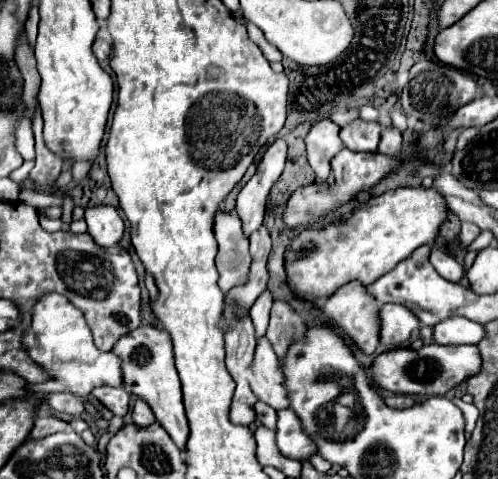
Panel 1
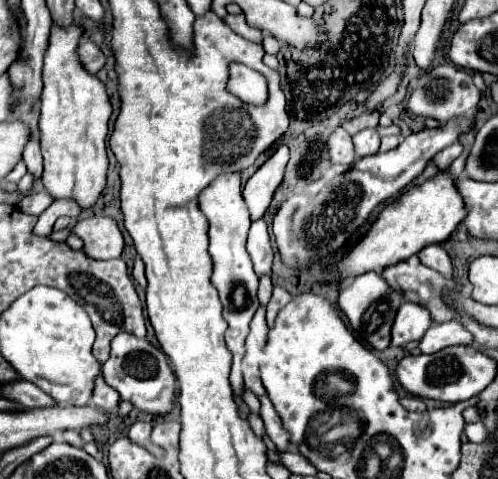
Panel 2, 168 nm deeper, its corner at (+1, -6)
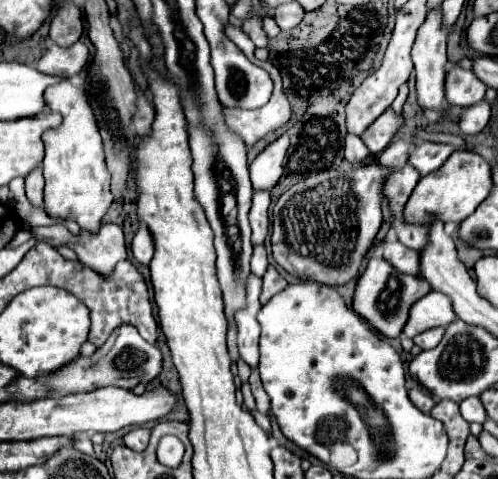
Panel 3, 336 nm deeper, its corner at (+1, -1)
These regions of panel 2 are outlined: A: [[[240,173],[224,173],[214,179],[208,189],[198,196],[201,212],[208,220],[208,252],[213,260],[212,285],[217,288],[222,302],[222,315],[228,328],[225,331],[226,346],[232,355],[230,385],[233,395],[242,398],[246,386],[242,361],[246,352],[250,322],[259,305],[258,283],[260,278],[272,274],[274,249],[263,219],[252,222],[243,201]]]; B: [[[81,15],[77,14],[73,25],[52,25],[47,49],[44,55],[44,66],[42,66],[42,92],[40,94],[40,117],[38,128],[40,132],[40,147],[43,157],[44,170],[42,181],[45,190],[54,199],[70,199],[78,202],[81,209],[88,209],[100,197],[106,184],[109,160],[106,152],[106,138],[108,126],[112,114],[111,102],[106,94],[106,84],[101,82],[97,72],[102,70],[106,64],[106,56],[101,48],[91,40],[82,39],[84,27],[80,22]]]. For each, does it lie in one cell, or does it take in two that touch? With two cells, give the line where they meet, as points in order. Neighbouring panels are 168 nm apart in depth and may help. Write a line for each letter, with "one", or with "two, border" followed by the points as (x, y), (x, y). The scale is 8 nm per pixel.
A: two, border (252, 222), (247, 230), (245, 246), (252, 262), (253, 271), (259, 278)
B: two, border (83, 41), (77, 46), (77, 57), (89, 72), (95, 74)

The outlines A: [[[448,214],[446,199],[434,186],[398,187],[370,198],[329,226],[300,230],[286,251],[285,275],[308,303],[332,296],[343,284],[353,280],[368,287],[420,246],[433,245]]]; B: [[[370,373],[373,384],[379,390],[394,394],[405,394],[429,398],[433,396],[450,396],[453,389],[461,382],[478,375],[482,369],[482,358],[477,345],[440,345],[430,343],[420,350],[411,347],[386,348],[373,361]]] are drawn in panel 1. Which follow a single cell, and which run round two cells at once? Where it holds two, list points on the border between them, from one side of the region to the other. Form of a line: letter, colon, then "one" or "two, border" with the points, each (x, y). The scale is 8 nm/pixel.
A: one
B: one

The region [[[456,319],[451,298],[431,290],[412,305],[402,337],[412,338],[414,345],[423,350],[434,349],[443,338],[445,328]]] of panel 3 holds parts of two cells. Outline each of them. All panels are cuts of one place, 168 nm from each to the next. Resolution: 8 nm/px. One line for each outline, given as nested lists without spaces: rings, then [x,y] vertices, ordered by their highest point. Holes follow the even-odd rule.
[[[431,290],[415,302],[409,310],[409,320],[402,329],[402,337],[413,338],[435,327],[448,327],[457,319],[451,298]]]
[[[435,327],[428,329],[419,335],[412,338],[414,345],[419,346],[423,350],[434,349],[439,345],[441,338],[443,338],[446,327]]]

